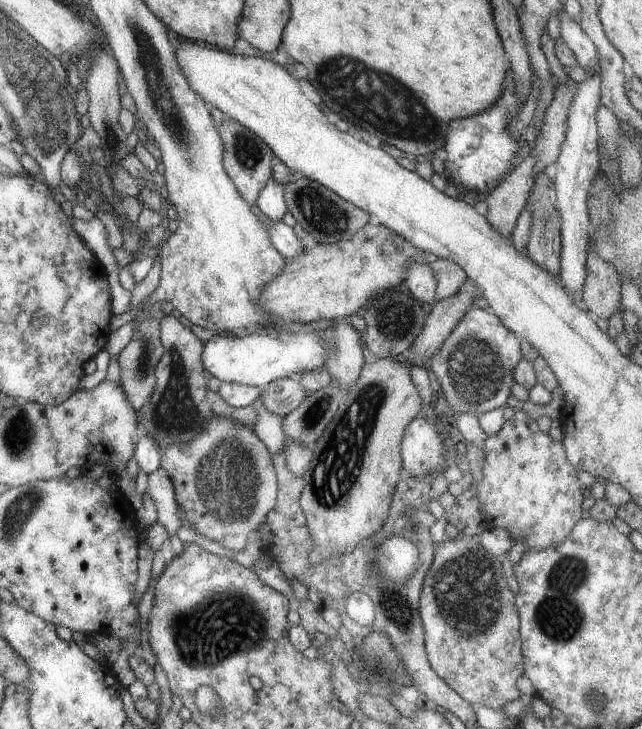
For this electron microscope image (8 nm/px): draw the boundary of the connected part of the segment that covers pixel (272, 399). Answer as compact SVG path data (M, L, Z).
M287 377L271 381L259 397L267 412L283 418L301 404L305 390L298 382Z

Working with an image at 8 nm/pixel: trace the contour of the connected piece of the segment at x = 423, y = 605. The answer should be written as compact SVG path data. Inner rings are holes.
M458 535L453 540L445 540L441 544L437 544L437 552L434 552L431 566L427 570L423 586L421 588L418 606L421 624L423 624L423 637L425 642L425 654L429 660L431 669L451 688L457 695L465 700L468 704L475 706L485 706L487 708L497 710L507 702L519 699L520 693L516 687L516 680L523 673L523 658L521 656L521 642L519 637L519 618L514 606L515 595L509 590L509 586L503 576L501 559L485 552L483 548L479 548L476 540L471 537Z

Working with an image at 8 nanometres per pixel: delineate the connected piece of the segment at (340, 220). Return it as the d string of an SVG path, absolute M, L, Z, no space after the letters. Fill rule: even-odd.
M300 175L284 185L284 199L287 212L294 216L301 228L317 242L326 245L351 238L369 222L369 214L364 210L343 200L323 185Z

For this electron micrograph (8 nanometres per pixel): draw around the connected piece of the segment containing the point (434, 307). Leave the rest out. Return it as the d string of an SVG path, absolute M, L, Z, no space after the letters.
M466 278L453 296L434 301L427 307L427 318L421 332L405 350L405 366L425 366L459 319L472 307L475 296L481 296L480 290L471 279Z

